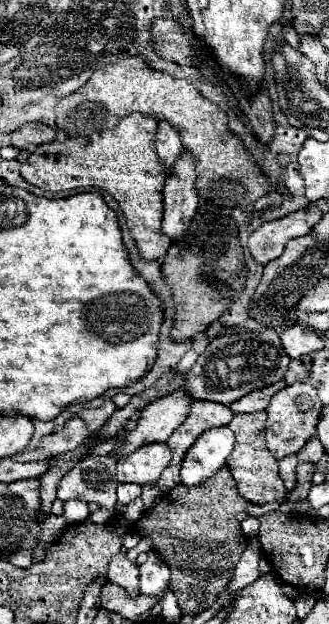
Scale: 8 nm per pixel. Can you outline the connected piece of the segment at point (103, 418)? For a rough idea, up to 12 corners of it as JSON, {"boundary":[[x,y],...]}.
{"boundary":[[111,399],[97,409],[81,409],[89,433],[107,423],[117,409]]}

